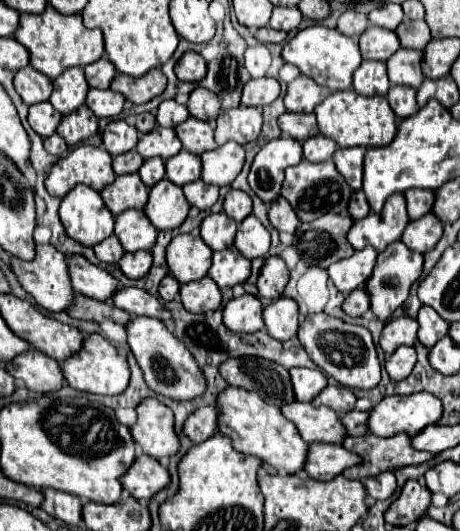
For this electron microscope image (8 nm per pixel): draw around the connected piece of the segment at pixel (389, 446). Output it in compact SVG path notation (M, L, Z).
M371 433L363 437L345 437L341 445L357 453L359 457L363 457L363 463L343 471L343 475L347 475L349 479L359 479L359 481L371 475L379 475L383 471L393 471L405 465L419 465L423 461L433 459L431 453L413 449L411 439L405 433L399 433L399 437L387 437L387 439L375 437Z

